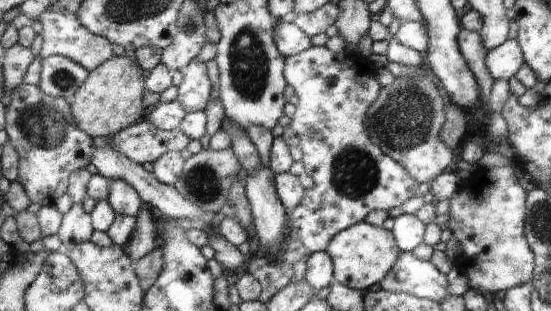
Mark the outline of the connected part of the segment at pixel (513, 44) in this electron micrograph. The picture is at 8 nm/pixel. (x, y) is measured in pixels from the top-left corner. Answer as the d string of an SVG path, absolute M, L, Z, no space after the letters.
M509 38L486 54L487 72L493 80L509 80L515 77L525 62L522 47L519 46L517 39Z

